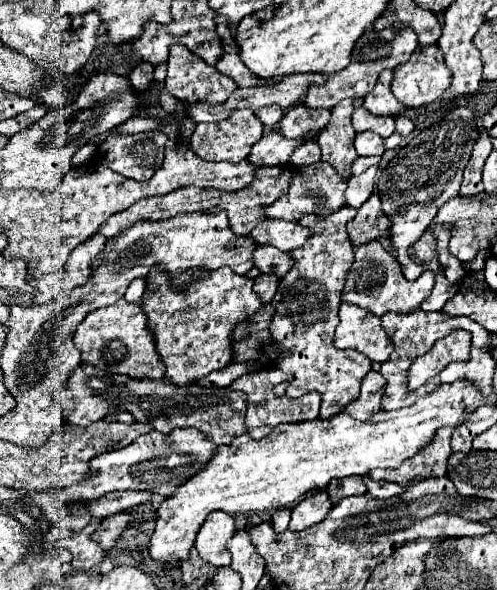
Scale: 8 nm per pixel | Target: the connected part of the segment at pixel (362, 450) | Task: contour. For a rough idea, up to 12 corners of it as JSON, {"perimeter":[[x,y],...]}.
{"perimeter":[[439,385],[367,421],[277,425],[217,447],[159,505],[155,561],[211,511],[275,511],[335,477],[399,467],[479,405]]}

